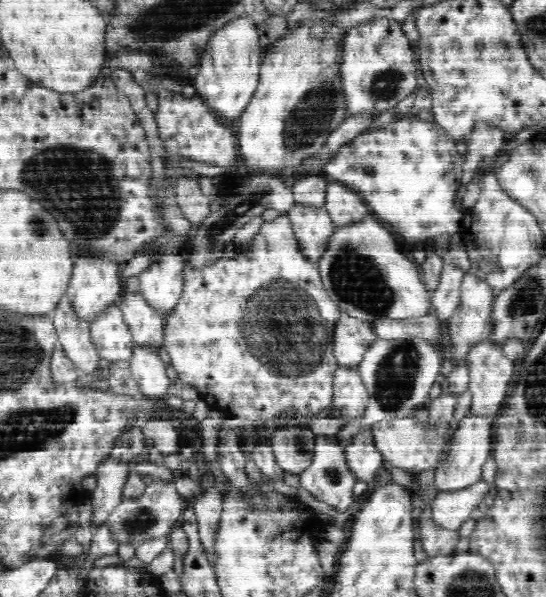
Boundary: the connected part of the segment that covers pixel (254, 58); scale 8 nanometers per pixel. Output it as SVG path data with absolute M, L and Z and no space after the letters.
M241 18L225 24L223 28L213 32L205 46L191 92L199 97L207 97L213 109L217 109L217 113L221 113L223 117L238 119L258 86L262 54L259 33L252 21Z

